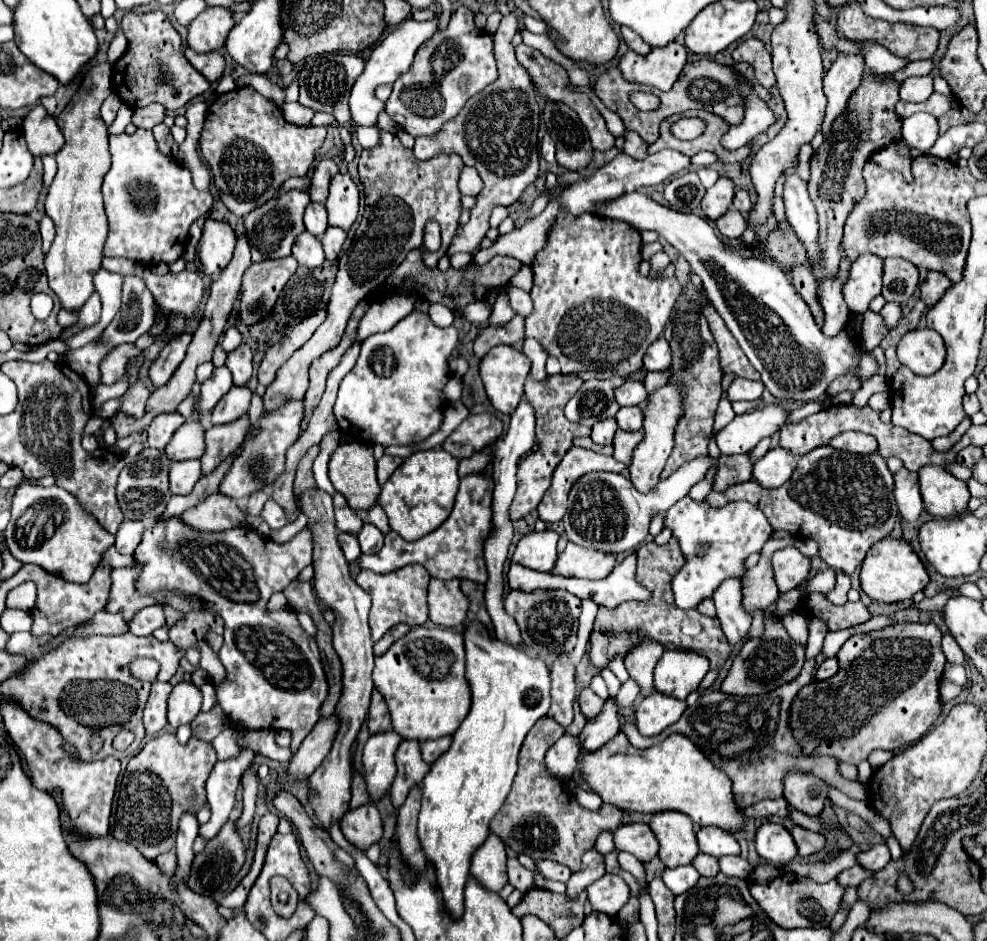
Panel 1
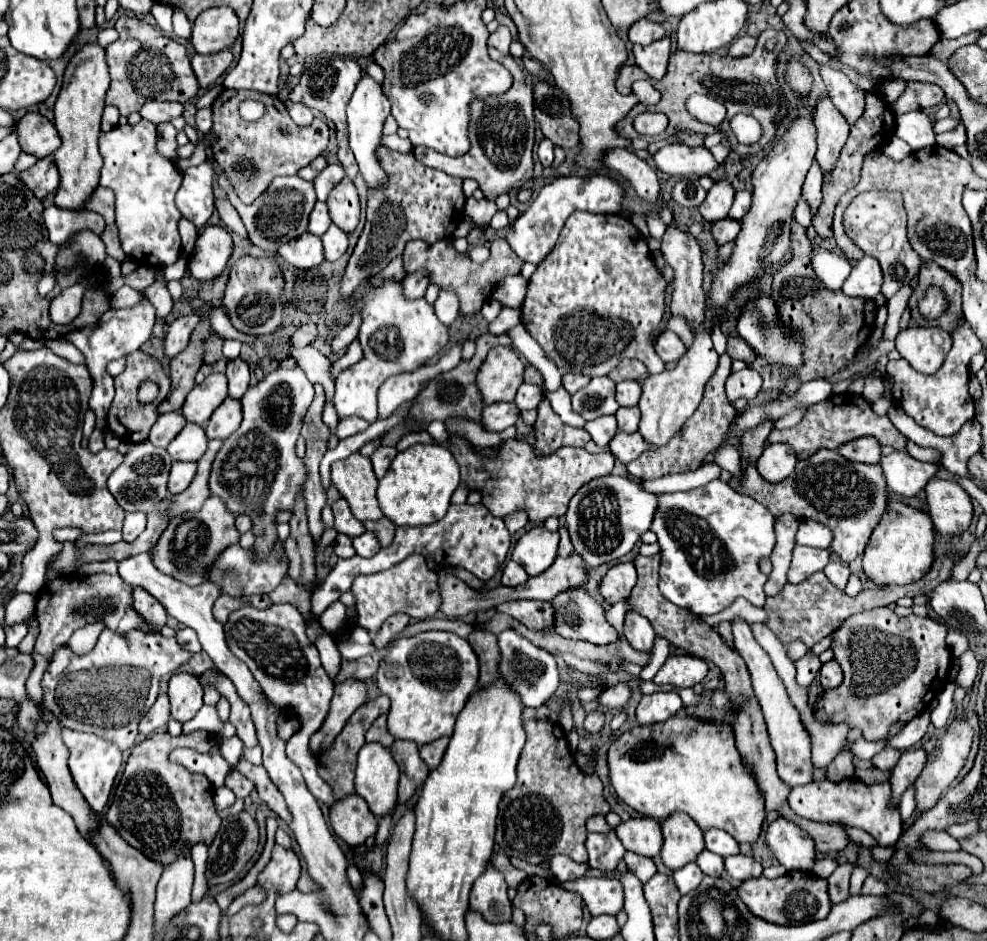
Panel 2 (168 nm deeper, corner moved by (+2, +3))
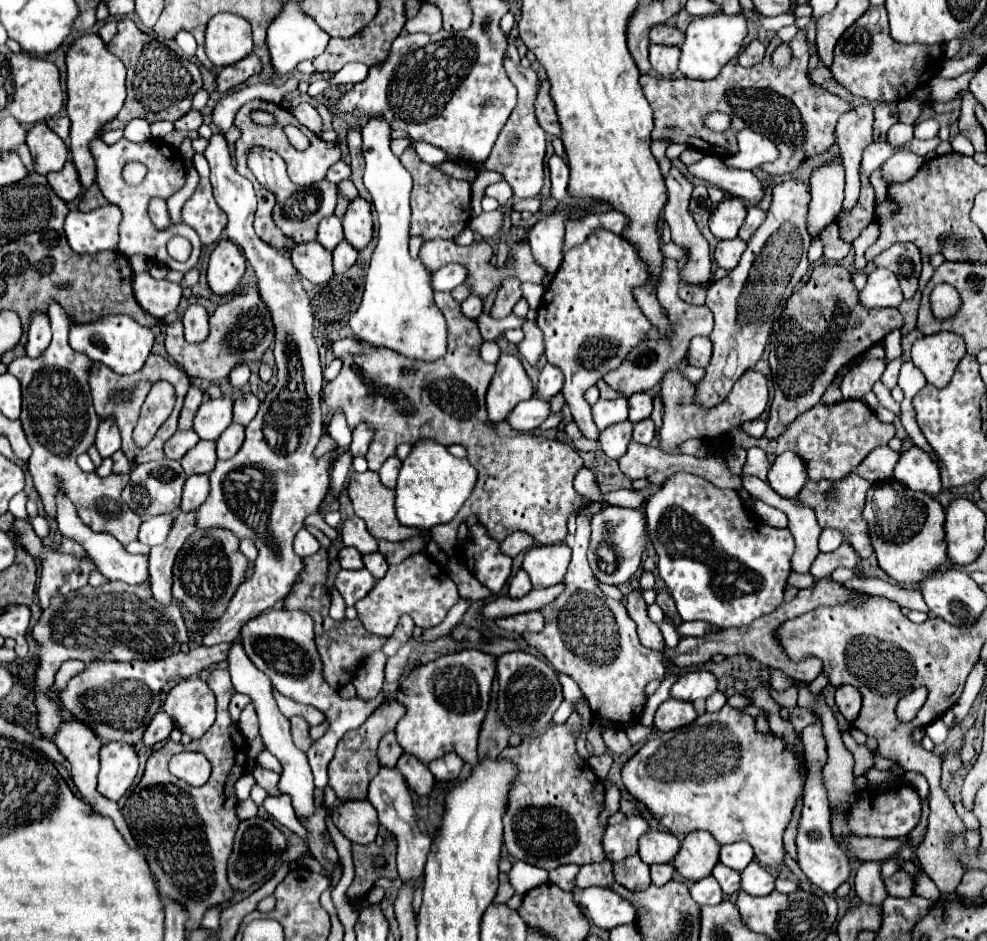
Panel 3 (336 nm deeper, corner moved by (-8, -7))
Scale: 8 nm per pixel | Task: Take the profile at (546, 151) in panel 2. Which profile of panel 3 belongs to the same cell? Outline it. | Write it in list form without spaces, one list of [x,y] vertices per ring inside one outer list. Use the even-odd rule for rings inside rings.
[[[553,155],[549,159],[549,171],[551,171],[551,197],[561,201],[569,185],[569,165],[559,155]]]

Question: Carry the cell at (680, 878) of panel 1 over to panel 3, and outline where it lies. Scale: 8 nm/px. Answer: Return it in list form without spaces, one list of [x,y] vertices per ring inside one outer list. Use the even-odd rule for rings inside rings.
[[[705,877],[697,883],[691,885],[691,897],[699,903],[699,905],[717,905],[723,901],[723,893],[719,883],[715,881],[715,877]]]

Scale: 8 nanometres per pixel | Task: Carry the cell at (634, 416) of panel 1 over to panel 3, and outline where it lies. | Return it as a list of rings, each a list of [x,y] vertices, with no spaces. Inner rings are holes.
[[[645,419],[645,421],[639,421],[633,429],[633,441],[637,443],[643,443],[643,445],[651,445],[653,443],[653,437],[655,437],[655,425],[651,419]]]

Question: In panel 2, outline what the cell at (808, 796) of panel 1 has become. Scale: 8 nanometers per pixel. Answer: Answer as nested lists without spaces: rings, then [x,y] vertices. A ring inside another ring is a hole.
[[[735,617],[731,621],[731,631],[733,631],[733,647],[735,651],[743,657],[749,673],[751,673],[751,683],[755,697],[759,699],[759,705],[765,715],[765,723],[769,729],[769,739],[771,747],[777,755],[777,773],[779,779],[785,781],[789,787],[799,787],[805,783],[813,781],[813,765],[811,765],[811,739],[809,733],[805,731],[803,723],[799,721],[799,711],[791,705],[785,685],[779,679],[769,655],[759,647],[759,643],[753,639],[753,633],[749,629],[749,623],[741,617]]]

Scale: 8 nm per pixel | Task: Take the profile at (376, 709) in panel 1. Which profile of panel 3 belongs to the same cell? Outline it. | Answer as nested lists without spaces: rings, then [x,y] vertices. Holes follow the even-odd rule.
[[[387,733],[387,735],[381,739],[377,753],[379,753],[379,763],[381,763],[383,767],[395,767],[395,765],[397,765],[397,759],[399,759],[401,753],[403,753],[403,749],[401,749],[401,745],[395,741],[395,735],[393,735],[393,733]]]

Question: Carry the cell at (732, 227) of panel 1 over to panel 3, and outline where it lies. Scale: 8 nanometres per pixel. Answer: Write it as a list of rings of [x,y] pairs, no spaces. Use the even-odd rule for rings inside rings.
[[[737,237],[733,241],[719,241],[713,257],[715,257],[715,261],[717,261],[719,267],[731,271],[731,269],[737,267],[743,251],[745,251],[745,243]]]

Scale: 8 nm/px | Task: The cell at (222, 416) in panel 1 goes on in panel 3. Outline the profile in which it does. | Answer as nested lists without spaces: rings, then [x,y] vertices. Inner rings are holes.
[[[233,423],[227,427],[227,431],[217,439],[217,457],[219,459],[231,459],[243,445],[245,439],[245,429]]]

